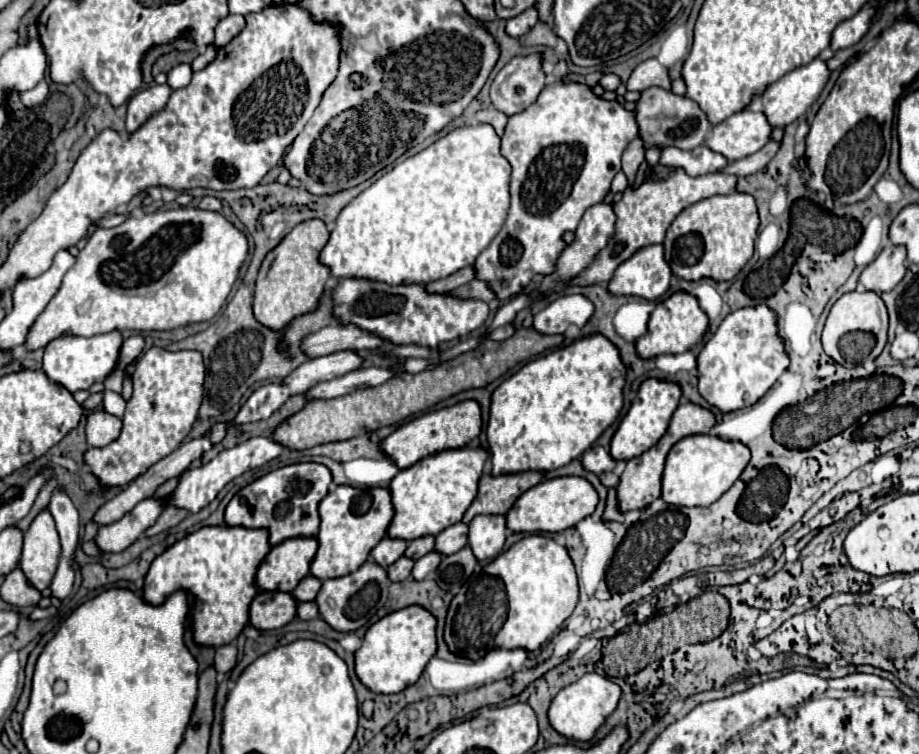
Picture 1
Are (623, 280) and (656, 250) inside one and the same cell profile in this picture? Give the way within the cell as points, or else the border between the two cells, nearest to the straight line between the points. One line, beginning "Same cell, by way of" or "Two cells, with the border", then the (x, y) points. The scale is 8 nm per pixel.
Same cell, by way of (633, 268)

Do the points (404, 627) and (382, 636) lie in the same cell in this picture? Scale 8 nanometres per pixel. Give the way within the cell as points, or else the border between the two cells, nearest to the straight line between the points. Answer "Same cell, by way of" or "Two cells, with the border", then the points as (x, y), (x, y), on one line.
Same cell, by way of (394, 634)

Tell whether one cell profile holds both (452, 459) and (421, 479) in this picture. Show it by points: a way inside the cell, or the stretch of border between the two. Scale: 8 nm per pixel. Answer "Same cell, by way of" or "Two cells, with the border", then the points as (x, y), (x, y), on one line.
Same cell, by way of (436, 466)

